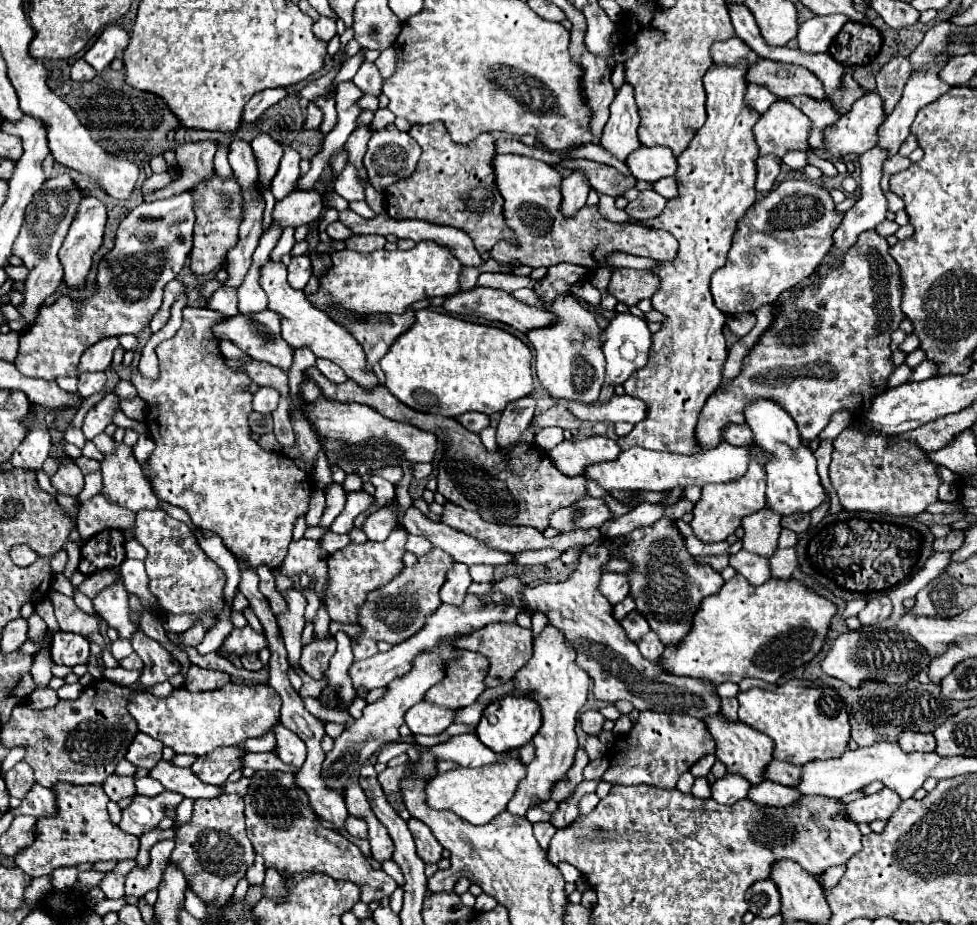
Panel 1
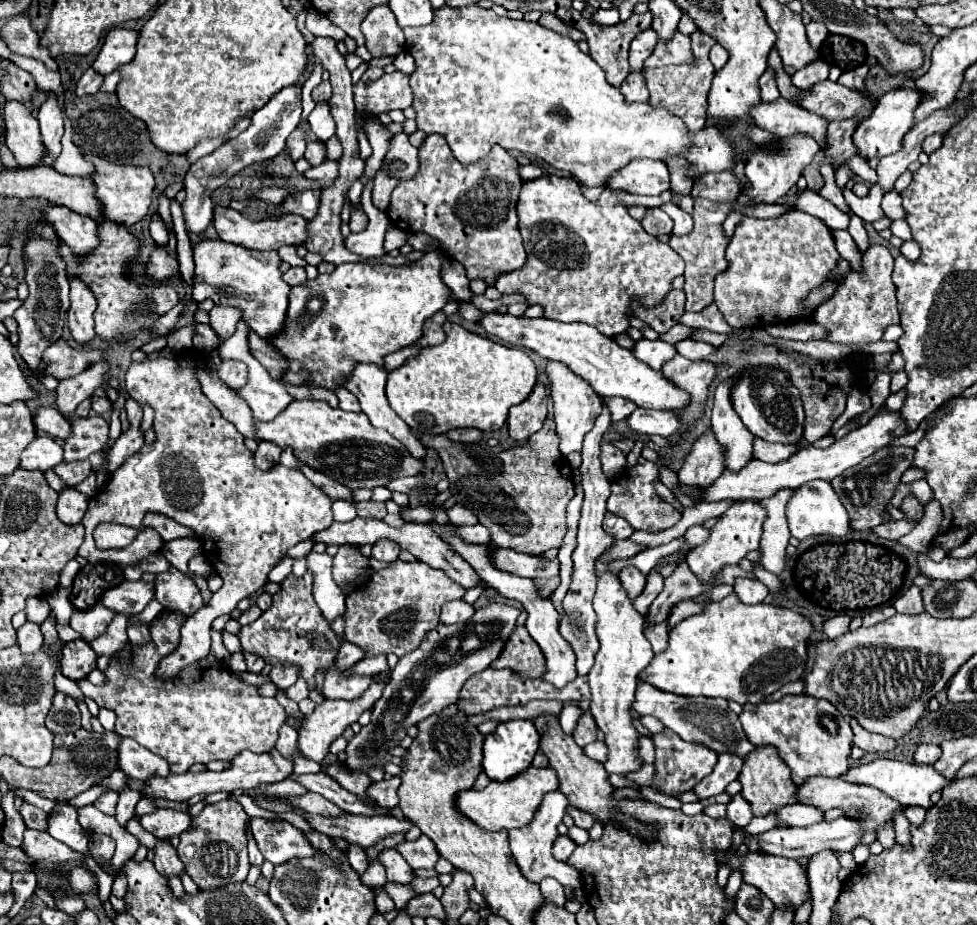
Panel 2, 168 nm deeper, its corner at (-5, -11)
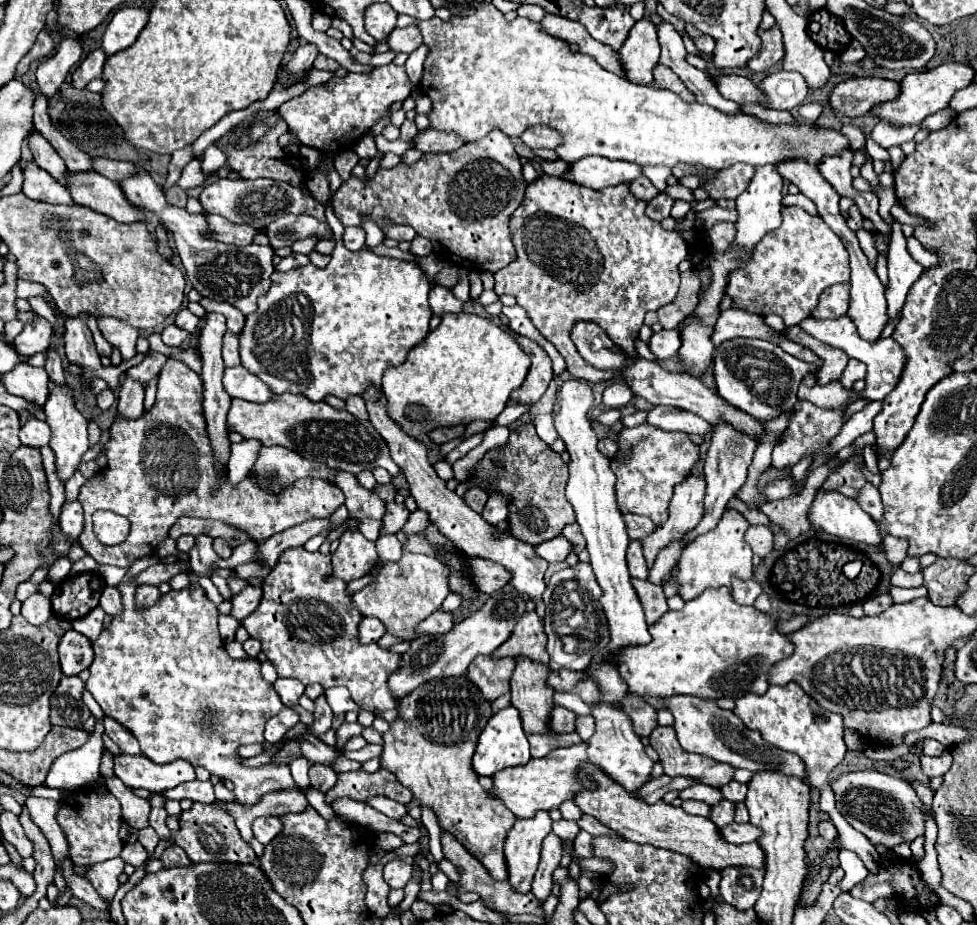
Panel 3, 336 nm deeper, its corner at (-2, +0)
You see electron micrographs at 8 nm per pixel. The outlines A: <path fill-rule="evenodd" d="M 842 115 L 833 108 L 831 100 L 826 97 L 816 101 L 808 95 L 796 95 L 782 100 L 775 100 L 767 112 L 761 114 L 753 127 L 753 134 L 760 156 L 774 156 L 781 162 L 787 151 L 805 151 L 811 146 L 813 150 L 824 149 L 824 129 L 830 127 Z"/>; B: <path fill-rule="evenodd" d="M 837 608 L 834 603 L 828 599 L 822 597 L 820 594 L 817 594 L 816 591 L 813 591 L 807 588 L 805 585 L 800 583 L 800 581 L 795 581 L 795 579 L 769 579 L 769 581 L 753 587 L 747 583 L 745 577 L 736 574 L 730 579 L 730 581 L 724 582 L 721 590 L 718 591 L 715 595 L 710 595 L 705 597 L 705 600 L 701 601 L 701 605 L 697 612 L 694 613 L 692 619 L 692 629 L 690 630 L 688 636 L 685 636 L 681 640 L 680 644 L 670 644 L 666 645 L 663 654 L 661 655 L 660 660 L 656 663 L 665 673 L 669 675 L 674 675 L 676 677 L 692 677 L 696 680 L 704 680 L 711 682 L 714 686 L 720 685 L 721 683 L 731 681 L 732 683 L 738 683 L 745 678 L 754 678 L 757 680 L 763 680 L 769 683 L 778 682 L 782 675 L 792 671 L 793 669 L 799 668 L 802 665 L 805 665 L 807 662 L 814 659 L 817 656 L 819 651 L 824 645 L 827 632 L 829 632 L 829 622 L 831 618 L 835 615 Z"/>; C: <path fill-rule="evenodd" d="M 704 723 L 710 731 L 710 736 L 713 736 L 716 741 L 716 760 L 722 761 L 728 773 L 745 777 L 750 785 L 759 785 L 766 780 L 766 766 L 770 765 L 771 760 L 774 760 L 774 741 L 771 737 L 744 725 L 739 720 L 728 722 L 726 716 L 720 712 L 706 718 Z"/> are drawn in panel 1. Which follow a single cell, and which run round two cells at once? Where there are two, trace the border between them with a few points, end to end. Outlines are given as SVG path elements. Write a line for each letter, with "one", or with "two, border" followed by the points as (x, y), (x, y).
A: two, border (785, 100), (789, 100), (794, 104), (811, 122), (807, 140), (810, 145)
B: one
C: one

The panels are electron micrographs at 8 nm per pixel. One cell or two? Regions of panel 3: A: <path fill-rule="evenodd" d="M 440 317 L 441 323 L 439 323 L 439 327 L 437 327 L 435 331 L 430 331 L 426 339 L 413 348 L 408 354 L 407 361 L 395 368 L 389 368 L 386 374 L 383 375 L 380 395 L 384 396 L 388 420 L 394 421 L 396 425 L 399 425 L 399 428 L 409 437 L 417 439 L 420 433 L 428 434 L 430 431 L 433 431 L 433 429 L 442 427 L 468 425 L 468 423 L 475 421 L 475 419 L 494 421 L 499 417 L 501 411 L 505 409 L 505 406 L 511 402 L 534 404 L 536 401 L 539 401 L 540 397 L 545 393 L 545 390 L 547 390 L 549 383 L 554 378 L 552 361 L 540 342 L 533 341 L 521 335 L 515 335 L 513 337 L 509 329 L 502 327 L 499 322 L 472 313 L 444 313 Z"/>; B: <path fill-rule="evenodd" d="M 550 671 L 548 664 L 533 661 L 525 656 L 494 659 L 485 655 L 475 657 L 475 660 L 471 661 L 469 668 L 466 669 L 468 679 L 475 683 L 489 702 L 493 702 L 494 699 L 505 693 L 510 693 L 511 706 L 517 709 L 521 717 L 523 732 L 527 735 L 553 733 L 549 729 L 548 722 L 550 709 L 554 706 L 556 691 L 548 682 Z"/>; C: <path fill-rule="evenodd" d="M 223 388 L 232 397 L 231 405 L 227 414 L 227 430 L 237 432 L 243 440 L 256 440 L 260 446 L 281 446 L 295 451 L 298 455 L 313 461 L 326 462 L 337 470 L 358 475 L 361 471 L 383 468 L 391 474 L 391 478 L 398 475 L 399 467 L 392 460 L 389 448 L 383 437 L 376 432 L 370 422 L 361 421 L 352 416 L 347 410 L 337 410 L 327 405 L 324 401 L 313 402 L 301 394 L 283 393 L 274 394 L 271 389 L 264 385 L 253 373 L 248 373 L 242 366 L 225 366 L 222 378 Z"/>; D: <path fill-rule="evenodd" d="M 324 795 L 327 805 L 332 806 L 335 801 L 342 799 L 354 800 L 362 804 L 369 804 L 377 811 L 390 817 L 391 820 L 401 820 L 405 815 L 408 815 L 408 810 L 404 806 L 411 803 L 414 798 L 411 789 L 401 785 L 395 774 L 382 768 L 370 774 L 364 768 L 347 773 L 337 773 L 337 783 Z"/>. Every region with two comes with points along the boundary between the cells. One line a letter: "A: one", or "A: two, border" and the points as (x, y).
A: two, border (514, 337), (528, 356), (529, 366), (520, 385), (510, 394), (511, 401)
B: two, border (514, 658), (514, 667), (509, 678), (510, 692)
C: two, border (273, 393), (262, 402), (247, 401), (238, 397), (232, 398)
D: two, border (368, 803), (373, 796), (382, 795), (404, 805)

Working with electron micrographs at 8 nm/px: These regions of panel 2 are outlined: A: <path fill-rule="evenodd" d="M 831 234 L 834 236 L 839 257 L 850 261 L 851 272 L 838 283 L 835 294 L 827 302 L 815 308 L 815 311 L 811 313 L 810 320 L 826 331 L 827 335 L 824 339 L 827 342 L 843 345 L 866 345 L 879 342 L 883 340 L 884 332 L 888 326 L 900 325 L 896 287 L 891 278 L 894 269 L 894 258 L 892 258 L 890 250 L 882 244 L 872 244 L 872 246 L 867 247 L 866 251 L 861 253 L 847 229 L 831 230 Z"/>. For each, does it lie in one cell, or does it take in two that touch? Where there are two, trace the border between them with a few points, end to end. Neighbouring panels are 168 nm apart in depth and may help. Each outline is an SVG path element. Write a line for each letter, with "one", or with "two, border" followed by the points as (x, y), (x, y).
A: two, border (862, 253), (860, 256), (860, 269), (851, 271)

